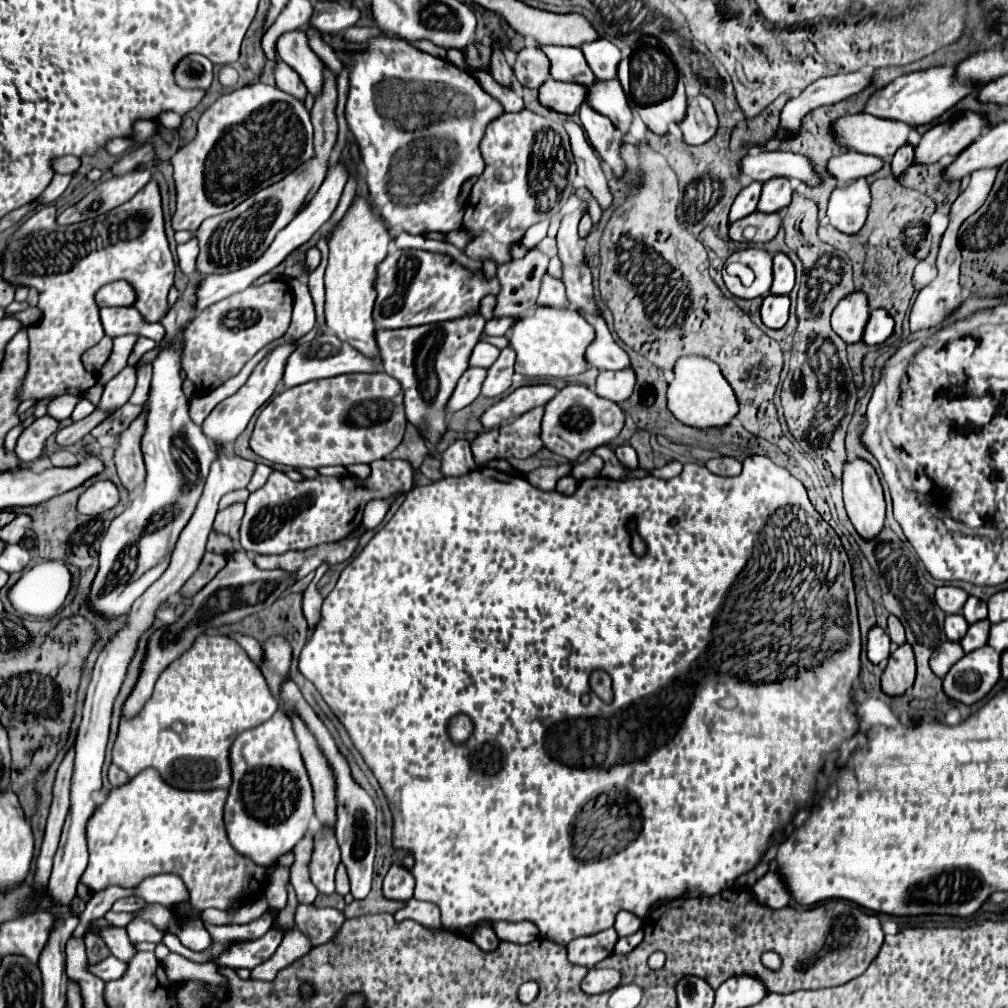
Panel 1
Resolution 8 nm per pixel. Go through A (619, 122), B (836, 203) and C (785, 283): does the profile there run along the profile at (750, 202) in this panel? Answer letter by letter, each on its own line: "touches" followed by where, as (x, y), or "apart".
A: apart
B: apart
C: apart

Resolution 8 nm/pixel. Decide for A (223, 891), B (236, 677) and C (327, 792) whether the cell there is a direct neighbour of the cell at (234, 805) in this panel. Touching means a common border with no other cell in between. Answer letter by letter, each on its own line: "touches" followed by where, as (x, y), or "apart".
A: touches (229, 839)
B: touches (235, 739)
C: touches (303, 762)

